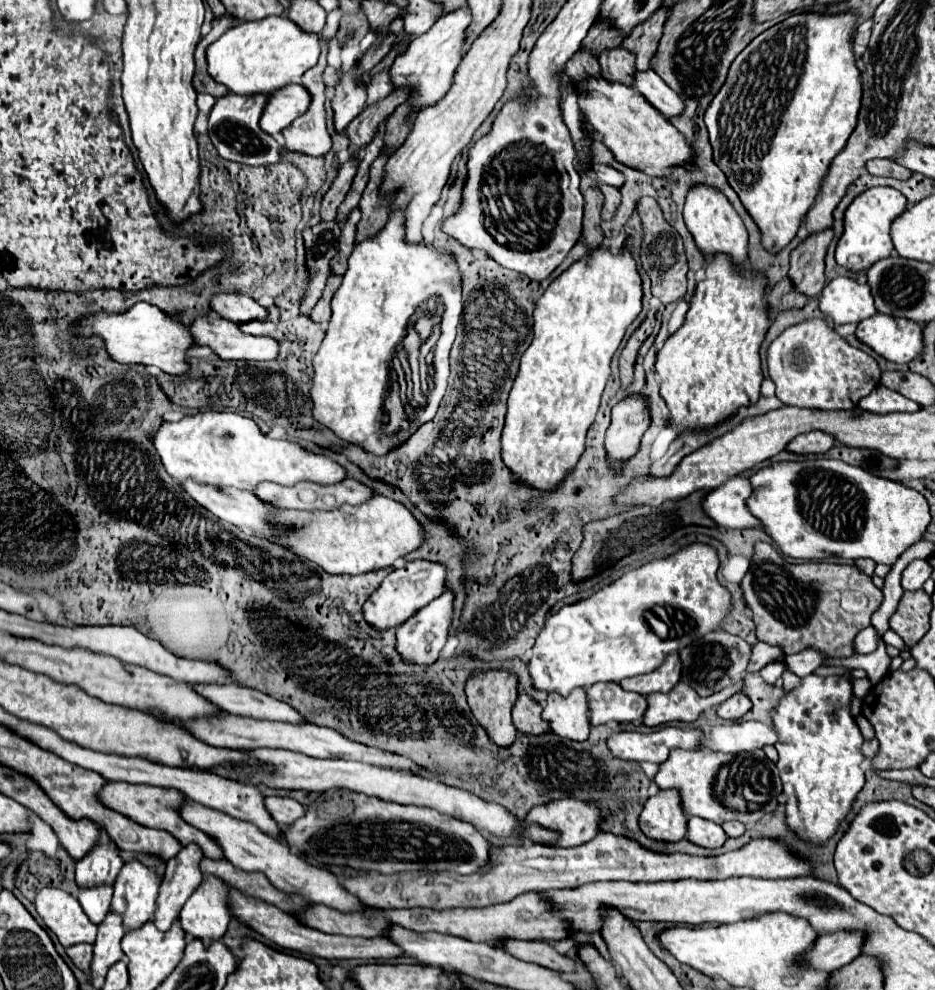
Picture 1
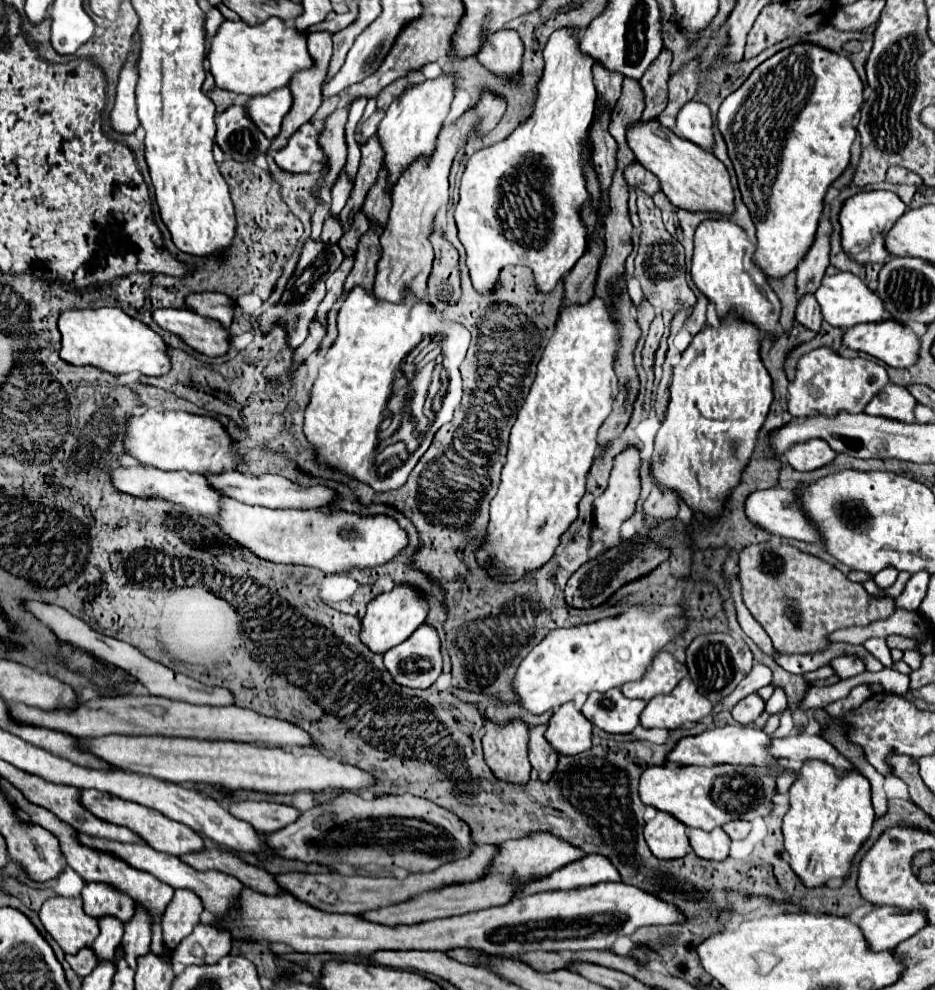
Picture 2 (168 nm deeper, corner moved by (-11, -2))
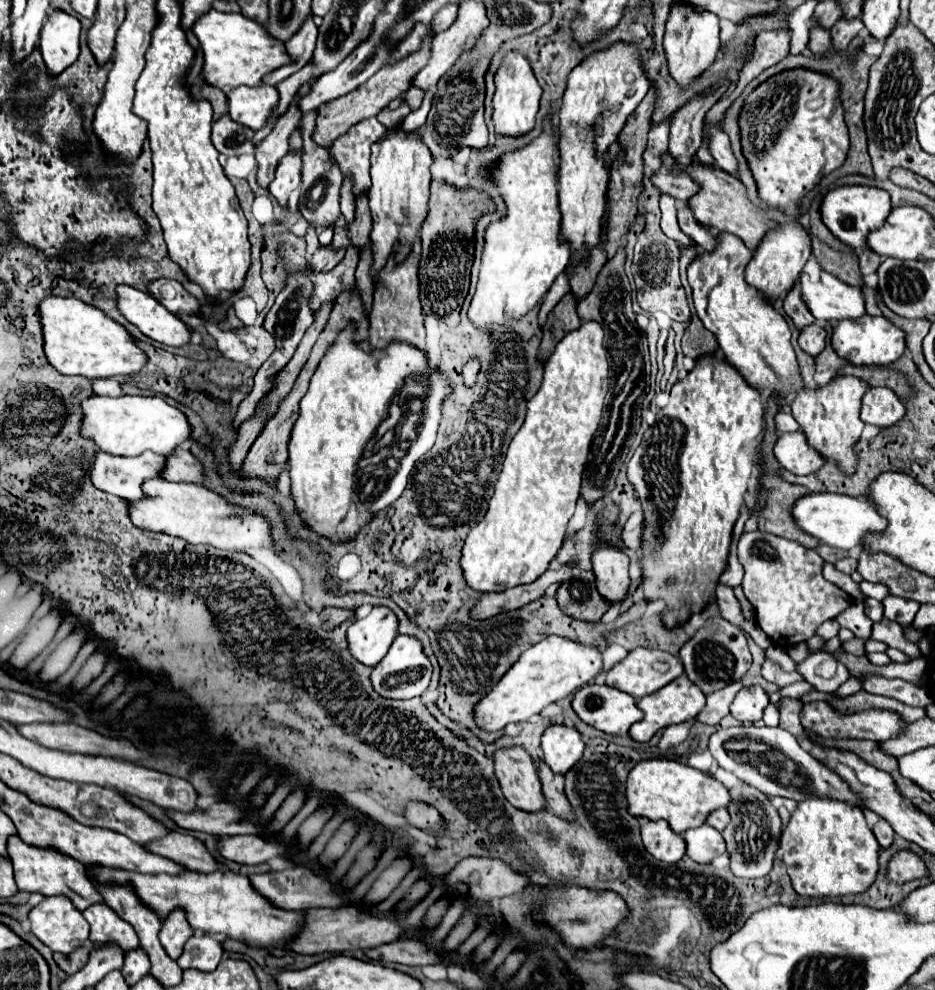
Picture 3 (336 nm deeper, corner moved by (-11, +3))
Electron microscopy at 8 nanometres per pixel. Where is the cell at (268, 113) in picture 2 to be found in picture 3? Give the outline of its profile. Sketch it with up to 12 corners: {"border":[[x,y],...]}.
{"border":[[272,85],[236,87],[228,115],[258,131],[276,113]]}

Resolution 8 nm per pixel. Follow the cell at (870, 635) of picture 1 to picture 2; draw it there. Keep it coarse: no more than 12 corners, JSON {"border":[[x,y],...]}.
{"border":[[840,656],[830,662],[840,680],[864,672],[856,656]]}

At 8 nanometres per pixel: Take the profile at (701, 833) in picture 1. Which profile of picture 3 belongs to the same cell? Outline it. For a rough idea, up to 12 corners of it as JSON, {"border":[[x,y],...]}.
{"border":[[710,825],[688,829],[688,857],[710,863],[726,851],[724,837]]}

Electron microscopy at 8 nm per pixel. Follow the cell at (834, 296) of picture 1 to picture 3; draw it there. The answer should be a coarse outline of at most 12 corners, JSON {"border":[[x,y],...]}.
{"border":[[812,257],[802,297],[820,321],[860,319],[858,285],[824,271]]}

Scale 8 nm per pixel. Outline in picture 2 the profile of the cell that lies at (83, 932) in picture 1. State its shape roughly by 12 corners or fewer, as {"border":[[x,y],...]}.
{"border":[[52,896],[38,910],[64,954],[96,940],[82,898]]}

